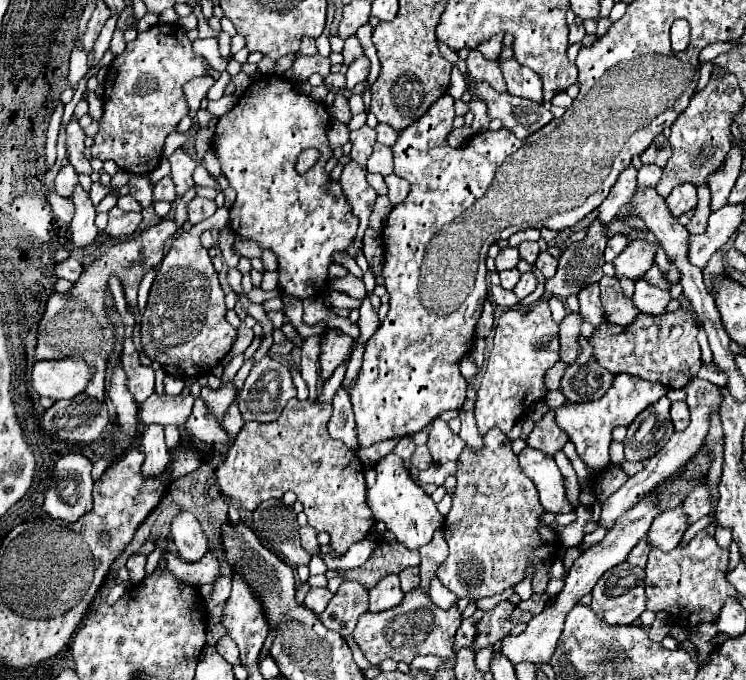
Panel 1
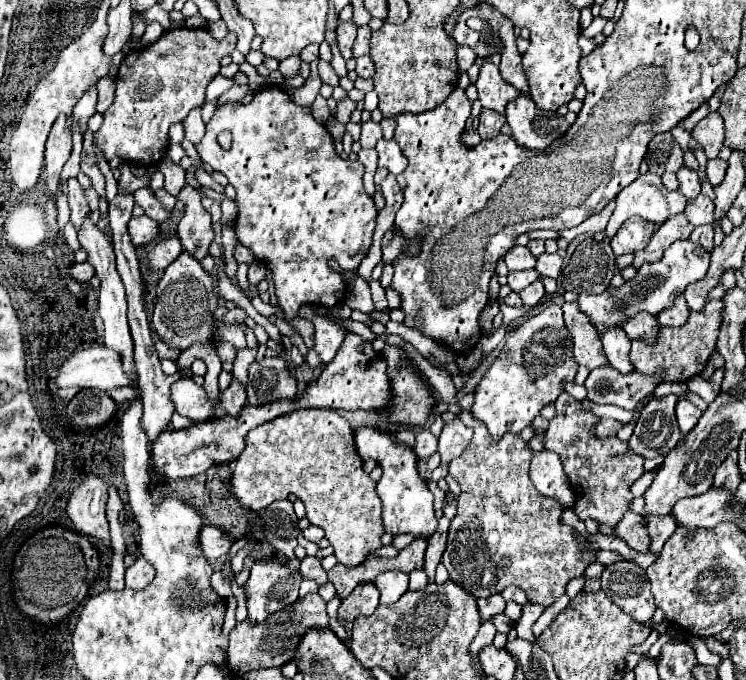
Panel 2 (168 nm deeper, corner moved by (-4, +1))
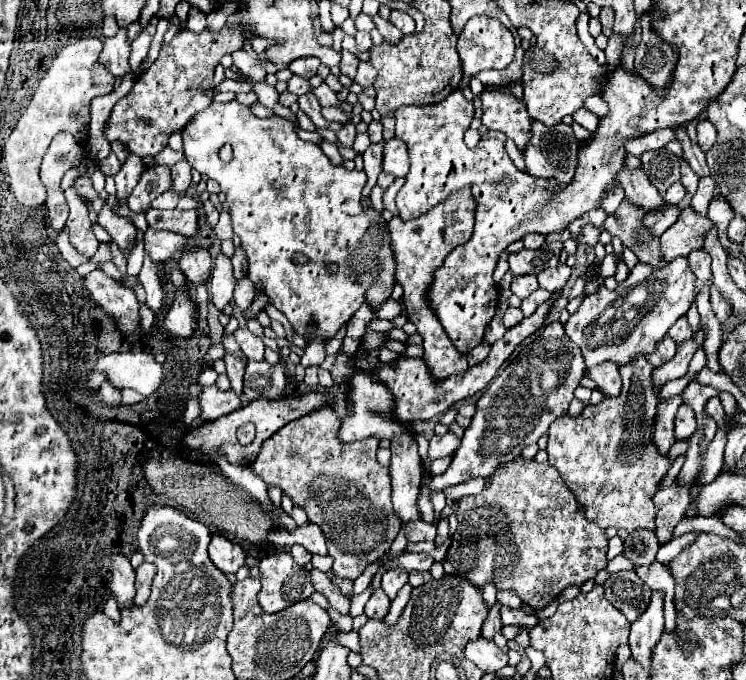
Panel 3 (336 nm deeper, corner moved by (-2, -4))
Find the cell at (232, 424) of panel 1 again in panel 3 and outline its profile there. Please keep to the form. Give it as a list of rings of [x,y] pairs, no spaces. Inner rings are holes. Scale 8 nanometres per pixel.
[[[225,355],[223,357],[225,367],[227,367],[227,377],[231,381],[231,389],[241,397],[243,395],[243,373],[245,373],[245,363],[237,355]]]

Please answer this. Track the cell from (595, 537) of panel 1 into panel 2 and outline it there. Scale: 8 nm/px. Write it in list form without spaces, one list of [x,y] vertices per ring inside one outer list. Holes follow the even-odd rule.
[[[627,512],[625,518],[617,524],[615,534],[621,536],[631,549],[641,553],[649,552],[651,536],[647,532],[647,524],[643,522],[643,518],[639,514]]]

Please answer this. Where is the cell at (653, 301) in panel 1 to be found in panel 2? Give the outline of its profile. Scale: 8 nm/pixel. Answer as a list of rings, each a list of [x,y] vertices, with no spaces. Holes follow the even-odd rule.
[[[679,296],[673,304],[673,308],[667,308],[663,310],[657,320],[661,322],[661,326],[683,326],[689,318],[689,308],[687,308],[687,302],[683,296]]]

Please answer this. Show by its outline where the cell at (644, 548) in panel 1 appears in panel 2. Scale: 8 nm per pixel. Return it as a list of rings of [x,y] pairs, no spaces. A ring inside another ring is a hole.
[[[649,514],[651,518],[647,518],[647,528],[649,528],[649,534],[651,534],[651,552],[661,552],[665,540],[671,538],[671,534],[675,532],[677,528],[677,522],[673,522],[673,514],[663,514],[663,516],[657,516],[657,514]]]

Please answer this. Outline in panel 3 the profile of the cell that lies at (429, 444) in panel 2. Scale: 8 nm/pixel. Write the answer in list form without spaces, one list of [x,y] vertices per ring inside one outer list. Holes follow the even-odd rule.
[[[447,433],[443,437],[439,435],[433,435],[429,439],[429,459],[439,459],[439,457],[447,457],[447,455],[453,455],[453,451],[459,447],[459,439],[453,435],[453,433]]]

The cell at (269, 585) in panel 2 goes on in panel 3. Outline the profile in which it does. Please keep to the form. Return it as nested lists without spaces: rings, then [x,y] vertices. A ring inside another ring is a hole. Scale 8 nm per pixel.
[[[277,553],[261,559],[259,605],[265,613],[277,613],[285,607],[309,599],[315,591],[305,567],[293,563],[289,553]]]

